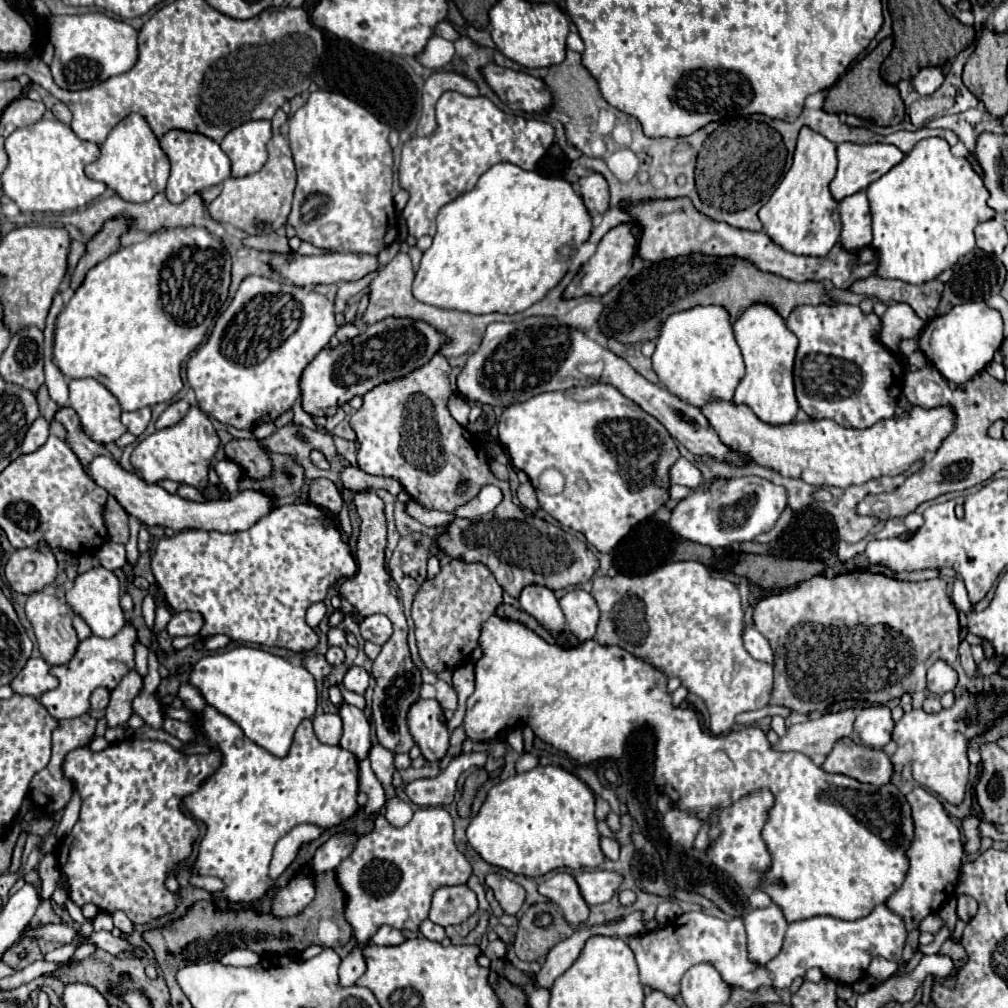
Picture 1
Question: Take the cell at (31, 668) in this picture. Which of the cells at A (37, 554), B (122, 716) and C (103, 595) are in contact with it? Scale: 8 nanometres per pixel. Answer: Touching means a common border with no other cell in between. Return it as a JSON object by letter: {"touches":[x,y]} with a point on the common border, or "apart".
{"A":"apart","B":"apart","C":"apart"}

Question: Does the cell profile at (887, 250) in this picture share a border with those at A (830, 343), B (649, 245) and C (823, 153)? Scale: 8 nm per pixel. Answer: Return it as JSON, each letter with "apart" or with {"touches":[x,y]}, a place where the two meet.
{"A":"apart","B":{"touches":[877,256]},"C":"apart"}

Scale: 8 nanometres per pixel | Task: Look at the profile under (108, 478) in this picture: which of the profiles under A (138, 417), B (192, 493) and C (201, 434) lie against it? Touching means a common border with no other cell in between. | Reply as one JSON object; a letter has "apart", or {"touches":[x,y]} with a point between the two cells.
{"A":"apart","B":{"touches":[189,500]},"C":{"touches":[145,481]}}

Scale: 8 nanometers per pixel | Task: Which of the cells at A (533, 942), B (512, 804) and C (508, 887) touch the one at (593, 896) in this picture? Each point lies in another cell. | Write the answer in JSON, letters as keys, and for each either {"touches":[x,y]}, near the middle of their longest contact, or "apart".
{"A":"apart","B":{"touches":[586,869]},"C":"apart"}

